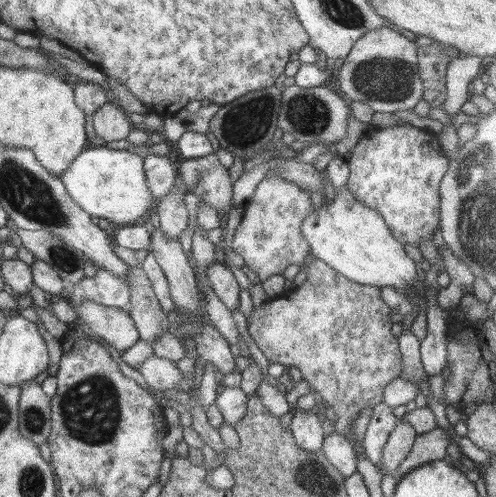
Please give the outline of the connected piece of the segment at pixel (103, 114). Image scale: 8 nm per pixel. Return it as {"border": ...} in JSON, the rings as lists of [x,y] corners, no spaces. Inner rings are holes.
{"border":[[[112,100],[105,102],[92,116],[95,136],[106,141],[122,140],[131,133],[129,114],[116,106]]]}

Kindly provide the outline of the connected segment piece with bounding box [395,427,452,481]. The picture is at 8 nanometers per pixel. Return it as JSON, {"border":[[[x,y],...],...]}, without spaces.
{"border":[[[437,427],[431,432],[418,435],[410,454],[402,461],[398,471],[396,471],[396,480],[404,478],[410,470],[422,466],[428,461],[437,461],[447,458],[446,449],[450,444],[450,436],[444,431],[444,428]]]}

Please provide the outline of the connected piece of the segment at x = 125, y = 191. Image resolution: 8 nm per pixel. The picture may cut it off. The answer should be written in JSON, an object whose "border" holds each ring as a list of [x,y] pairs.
{"border":[[[88,145],[62,173],[60,180],[88,215],[106,218],[118,227],[142,223],[156,206],[144,172],[143,158],[126,149]]]}

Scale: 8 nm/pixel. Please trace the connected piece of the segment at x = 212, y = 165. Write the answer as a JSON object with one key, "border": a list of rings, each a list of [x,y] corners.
{"border":[[[216,154],[186,159],[179,164],[177,171],[178,180],[185,191],[191,189],[216,211],[227,211],[222,218],[224,223],[226,215],[233,208],[233,190],[229,170],[220,164]]]}

